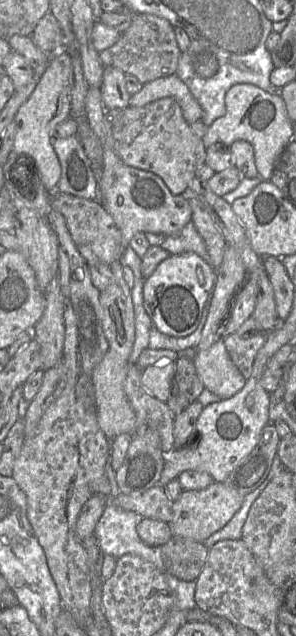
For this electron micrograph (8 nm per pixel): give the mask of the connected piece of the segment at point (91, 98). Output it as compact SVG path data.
M89 87L85 97L86 118L103 147L103 164L98 185L98 201L113 218L122 236L122 246L128 246L137 233L176 235L191 221L192 209L183 195L171 193L156 174L126 165L108 145L104 128L104 105L100 87Z

